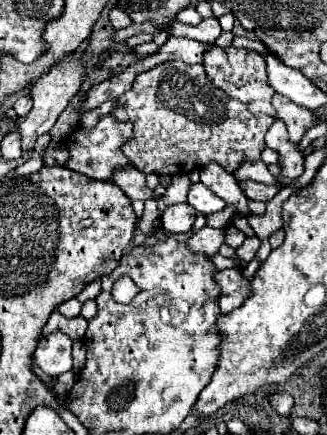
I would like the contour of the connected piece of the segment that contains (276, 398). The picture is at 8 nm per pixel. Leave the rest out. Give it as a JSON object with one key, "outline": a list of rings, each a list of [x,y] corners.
{"outline":[[[277,392],[269,396],[269,401],[280,416],[288,417],[290,415],[290,410],[294,404],[294,399],[292,396],[289,396],[288,393]]]}

